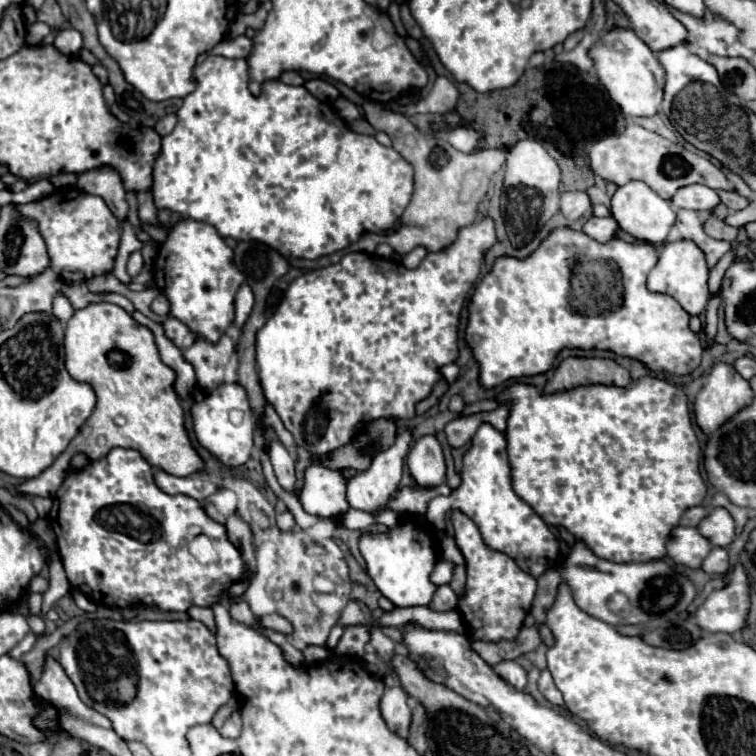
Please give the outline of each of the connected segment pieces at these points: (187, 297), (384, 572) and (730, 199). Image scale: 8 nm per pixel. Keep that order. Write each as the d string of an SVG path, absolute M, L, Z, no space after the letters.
M179 220L155 259L155 283L171 301L171 315L185 323L193 333L213 343L233 323L233 303L243 281L243 273L233 263L233 249L211 225L201 221Z
M419 515L403 517L403 521L385 533L365 533L359 539L359 551L367 563L367 575L373 585L387 597L395 607L417 607L429 605L437 585L431 581L431 573L437 563L439 535L435 527Z
M719 191L719 195L721 195L721 201L731 209L731 211L737 211L737 209L741 209L741 207L747 207L747 199L745 197L741 197L739 193L735 193L735 191Z

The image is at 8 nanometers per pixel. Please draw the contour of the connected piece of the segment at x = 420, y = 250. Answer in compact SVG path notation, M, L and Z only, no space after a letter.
M415 247L411 253L407 253L407 255L401 259L401 263L403 263L405 267L413 269L413 267L417 267L417 265L425 259L425 255L427 255L427 249L425 249L425 247Z

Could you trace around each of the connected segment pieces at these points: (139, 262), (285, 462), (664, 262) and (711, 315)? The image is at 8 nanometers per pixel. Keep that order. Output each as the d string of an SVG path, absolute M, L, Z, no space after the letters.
M135 251L135 253L131 253L131 257L129 257L127 271L129 271L129 275L131 275L131 277L137 277L141 269L143 269L143 255L141 255L139 251Z
M279 439L269 441L269 455L271 455L273 471L275 471L279 485L285 491L293 491L293 487L295 487L295 459L289 455L289 451L281 445Z
M673 241L665 243L665 247L659 253L659 261L653 267L653 271L647 277L647 289L653 293L665 293L671 295L689 315L699 315L707 301L709 301L709 289L707 289L707 277L709 267L705 263L703 251L689 241Z
M713 295L707 305L707 321L705 321L705 335L707 335L707 347L715 343L715 331L717 331L717 307L721 299L719 295Z

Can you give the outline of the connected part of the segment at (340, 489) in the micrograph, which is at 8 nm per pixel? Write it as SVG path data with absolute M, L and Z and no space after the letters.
M311 465L305 471L305 487L301 491L303 509L319 517L337 517L349 509L345 499L345 477L323 465Z

